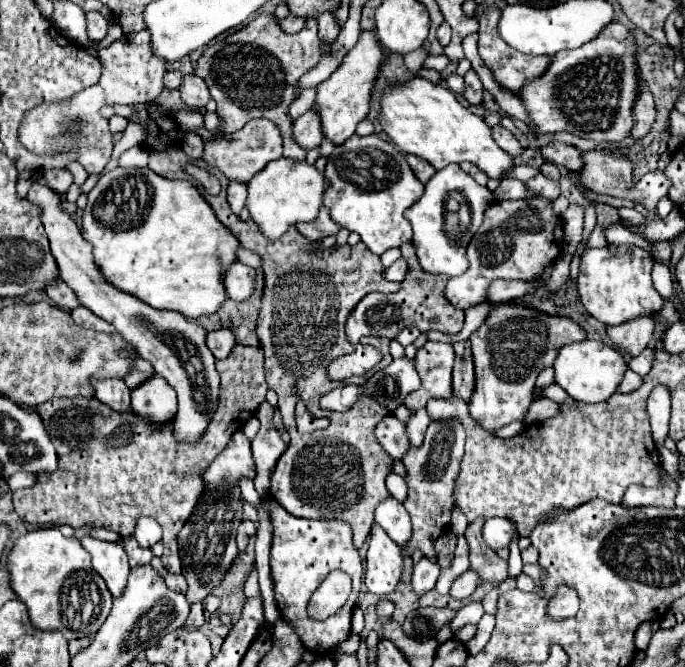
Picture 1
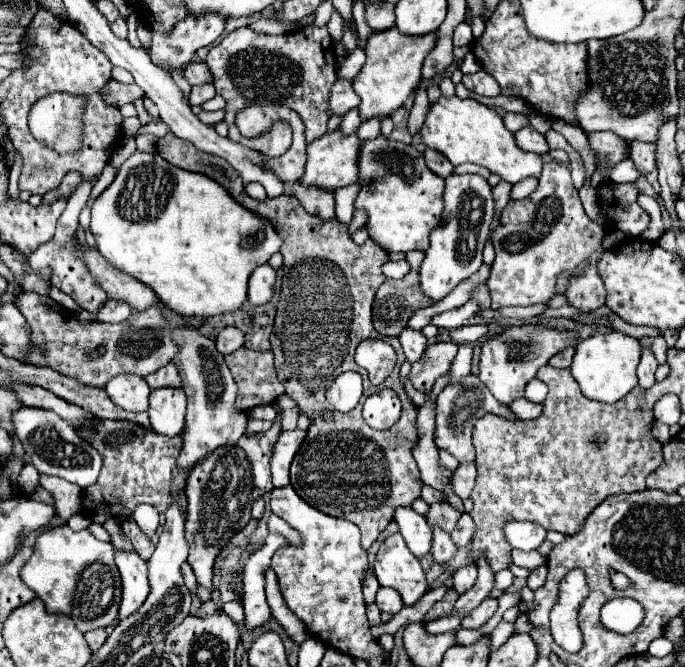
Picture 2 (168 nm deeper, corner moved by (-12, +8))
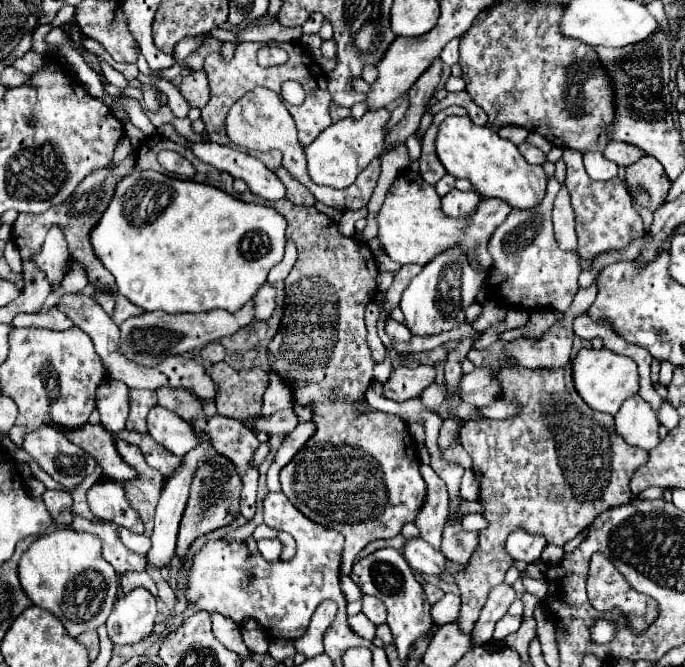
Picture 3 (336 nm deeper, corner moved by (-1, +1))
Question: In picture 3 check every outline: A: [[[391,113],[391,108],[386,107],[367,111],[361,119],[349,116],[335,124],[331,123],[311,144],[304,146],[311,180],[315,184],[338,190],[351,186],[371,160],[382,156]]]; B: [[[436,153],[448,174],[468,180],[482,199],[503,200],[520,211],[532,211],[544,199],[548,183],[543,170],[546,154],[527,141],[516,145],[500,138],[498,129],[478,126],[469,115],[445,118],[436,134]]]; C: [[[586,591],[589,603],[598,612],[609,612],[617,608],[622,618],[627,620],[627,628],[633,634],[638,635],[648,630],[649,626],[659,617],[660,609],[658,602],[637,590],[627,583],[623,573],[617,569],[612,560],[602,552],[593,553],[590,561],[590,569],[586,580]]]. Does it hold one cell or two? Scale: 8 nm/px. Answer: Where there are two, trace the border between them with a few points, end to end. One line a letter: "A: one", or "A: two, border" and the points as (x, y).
A: one
B: two, border (518, 145), (518, 151), (530, 163), (542, 165)
C: one

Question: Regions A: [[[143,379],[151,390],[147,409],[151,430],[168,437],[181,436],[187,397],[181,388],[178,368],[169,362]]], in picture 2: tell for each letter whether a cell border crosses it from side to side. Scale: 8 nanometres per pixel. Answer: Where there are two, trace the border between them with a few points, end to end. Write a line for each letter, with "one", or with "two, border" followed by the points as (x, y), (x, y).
A: two, border (180, 388), (176, 386), (162, 386), (151, 390)

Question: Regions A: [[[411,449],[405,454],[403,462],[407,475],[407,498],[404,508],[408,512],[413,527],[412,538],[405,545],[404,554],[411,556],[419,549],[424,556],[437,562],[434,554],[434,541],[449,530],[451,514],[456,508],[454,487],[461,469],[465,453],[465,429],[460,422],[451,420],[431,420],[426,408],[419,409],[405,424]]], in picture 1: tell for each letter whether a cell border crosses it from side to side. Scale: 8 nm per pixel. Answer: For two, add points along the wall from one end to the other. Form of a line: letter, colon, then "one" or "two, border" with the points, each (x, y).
A: two, border (431, 420), (424, 433), (421, 445), (411, 446)

